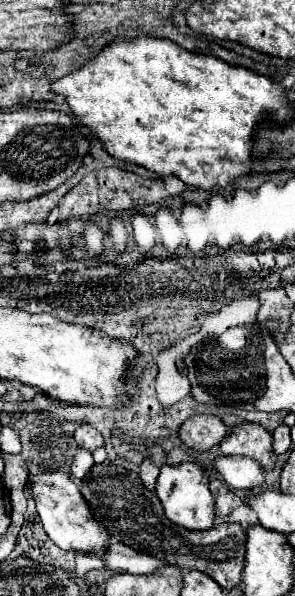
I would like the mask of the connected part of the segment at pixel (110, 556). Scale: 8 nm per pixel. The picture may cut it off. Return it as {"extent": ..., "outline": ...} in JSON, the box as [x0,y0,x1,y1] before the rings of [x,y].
{"extent":[102,540,166,574],"outline":[[[112,540],[108,544],[102,560],[104,560],[104,570],[130,572],[130,574],[144,574],[144,572],[148,574],[148,572],[154,572],[156,568],[162,568],[166,564],[164,560],[136,552],[116,540]]]}

